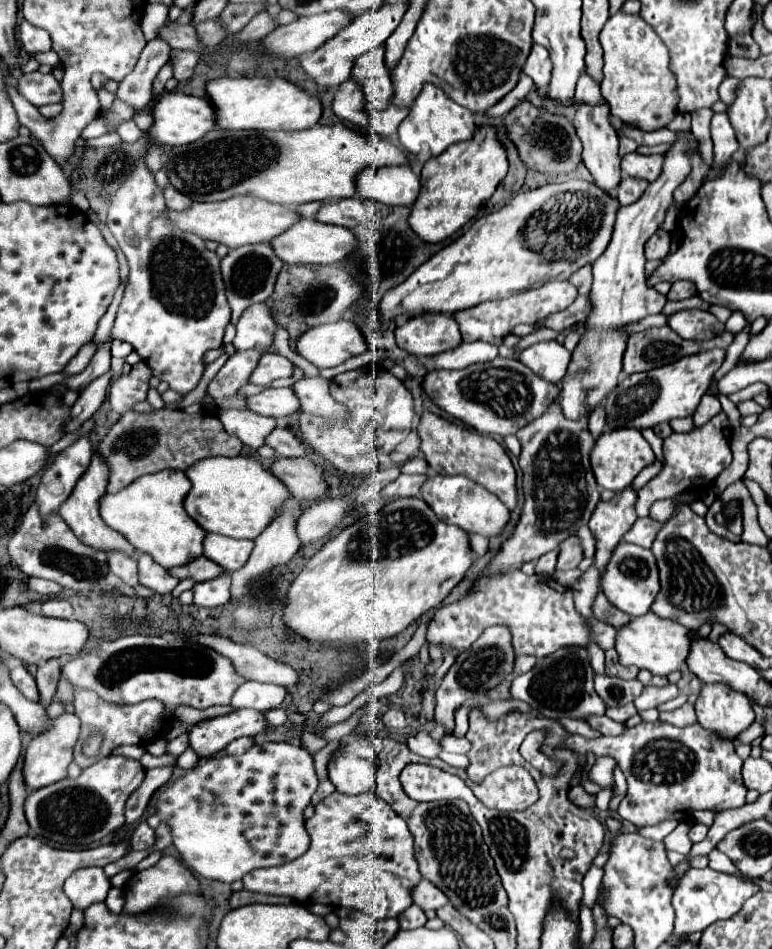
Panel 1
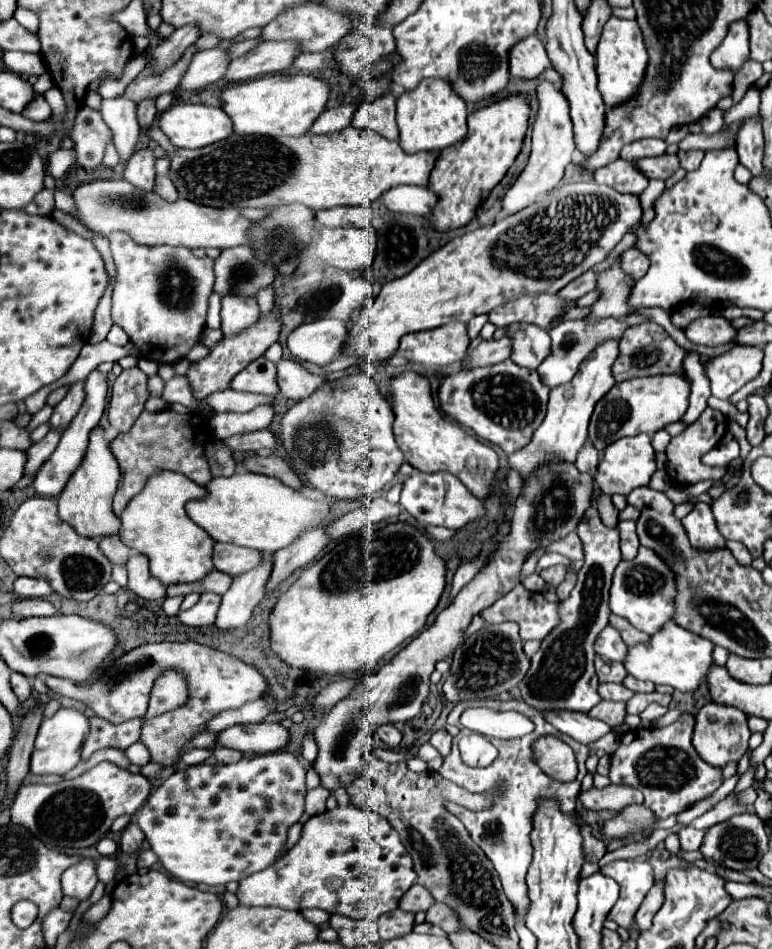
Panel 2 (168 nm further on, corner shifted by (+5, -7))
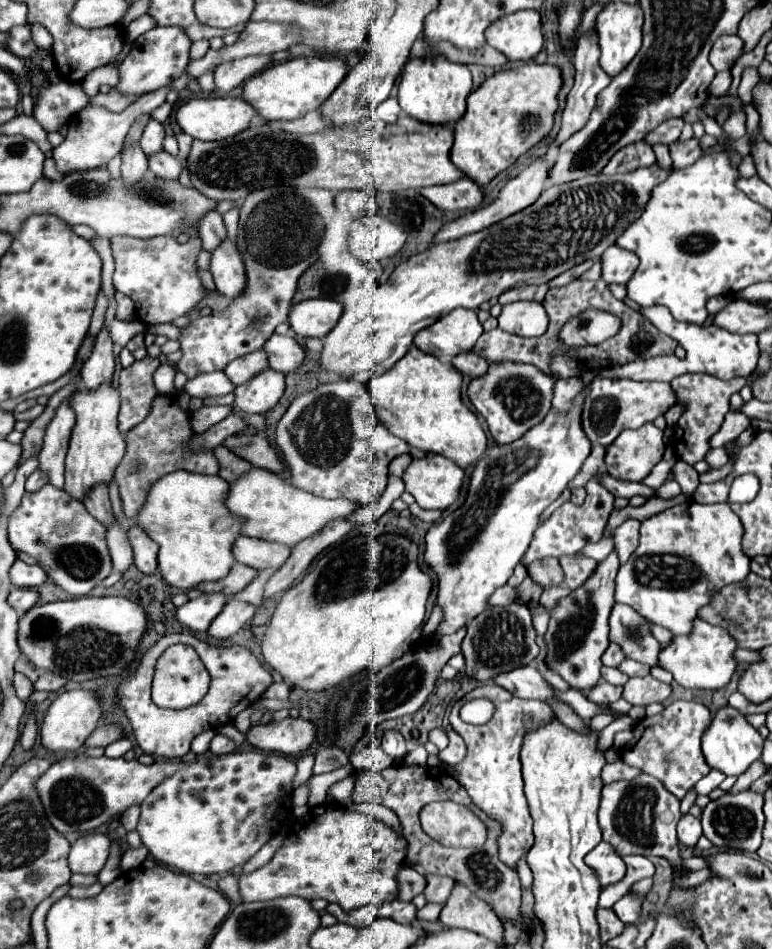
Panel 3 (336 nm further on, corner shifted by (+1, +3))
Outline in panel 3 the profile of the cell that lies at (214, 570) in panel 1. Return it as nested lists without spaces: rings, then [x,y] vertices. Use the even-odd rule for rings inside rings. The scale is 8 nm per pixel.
[[[234,563],[234,567],[230,569],[230,573],[218,581],[206,581],[200,583],[196,589],[200,591],[220,591],[224,595],[234,595],[238,591],[242,591],[252,579],[256,577],[256,571],[252,567],[246,567],[242,563]]]

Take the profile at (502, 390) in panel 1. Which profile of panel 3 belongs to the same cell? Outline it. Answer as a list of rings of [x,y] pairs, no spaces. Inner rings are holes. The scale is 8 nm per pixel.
[[[494,363],[486,375],[470,381],[466,393],[474,409],[486,419],[494,441],[498,445],[506,445],[520,439],[548,415],[552,407],[550,399],[554,397],[554,383],[556,379],[542,375],[542,371],[538,371],[538,367],[530,367],[530,363]]]

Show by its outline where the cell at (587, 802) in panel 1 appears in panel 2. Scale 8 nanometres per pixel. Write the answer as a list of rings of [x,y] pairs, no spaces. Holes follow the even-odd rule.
[[[610,783],[604,789],[588,789],[580,795],[580,801],[584,809],[594,809],[594,811],[612,811],[616,813],[618,809],[632,805],[632,803],[642,803],[642,791],[632,787],[632,785],[614,785]]]

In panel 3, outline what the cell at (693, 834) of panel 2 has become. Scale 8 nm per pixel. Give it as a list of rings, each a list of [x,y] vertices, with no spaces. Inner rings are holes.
[[[684,815],[678,823],[678,841],[686,847],[694,847],[700,837],[702,837],[700,819],[692,815]]]

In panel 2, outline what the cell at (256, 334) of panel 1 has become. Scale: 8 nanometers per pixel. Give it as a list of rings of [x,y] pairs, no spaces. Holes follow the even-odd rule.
[[[236,293],[222,295],[222,333],[240,333],[242,329],[248,329],[254,325],[254,321],[260,315],[258,303],[254,297],[242,297]]]

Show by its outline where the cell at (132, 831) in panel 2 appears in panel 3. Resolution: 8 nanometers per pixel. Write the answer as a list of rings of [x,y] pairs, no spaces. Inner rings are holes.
[[[130,807],[130,809],[126,809],[126,811],[122,813],[120,823],[122,823],[122,827],[124,827],[126,831],[134,831],[136,825],[138,825],[138,817],[140,817],[140,807]]]

